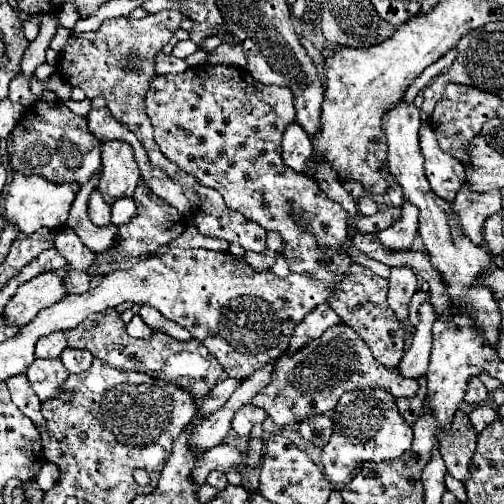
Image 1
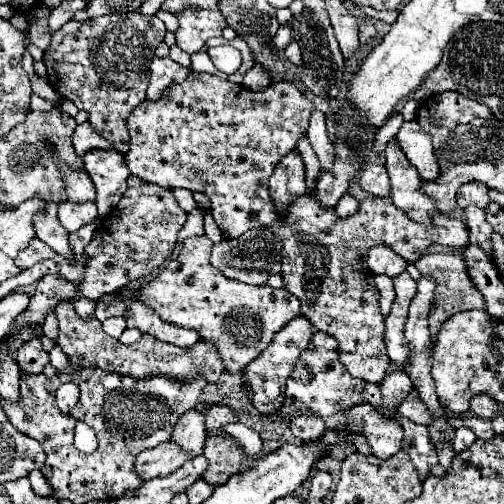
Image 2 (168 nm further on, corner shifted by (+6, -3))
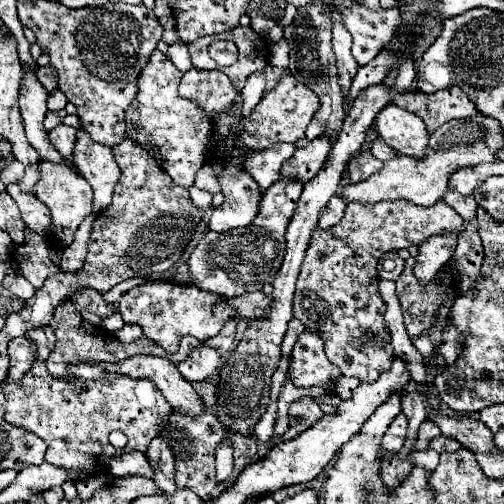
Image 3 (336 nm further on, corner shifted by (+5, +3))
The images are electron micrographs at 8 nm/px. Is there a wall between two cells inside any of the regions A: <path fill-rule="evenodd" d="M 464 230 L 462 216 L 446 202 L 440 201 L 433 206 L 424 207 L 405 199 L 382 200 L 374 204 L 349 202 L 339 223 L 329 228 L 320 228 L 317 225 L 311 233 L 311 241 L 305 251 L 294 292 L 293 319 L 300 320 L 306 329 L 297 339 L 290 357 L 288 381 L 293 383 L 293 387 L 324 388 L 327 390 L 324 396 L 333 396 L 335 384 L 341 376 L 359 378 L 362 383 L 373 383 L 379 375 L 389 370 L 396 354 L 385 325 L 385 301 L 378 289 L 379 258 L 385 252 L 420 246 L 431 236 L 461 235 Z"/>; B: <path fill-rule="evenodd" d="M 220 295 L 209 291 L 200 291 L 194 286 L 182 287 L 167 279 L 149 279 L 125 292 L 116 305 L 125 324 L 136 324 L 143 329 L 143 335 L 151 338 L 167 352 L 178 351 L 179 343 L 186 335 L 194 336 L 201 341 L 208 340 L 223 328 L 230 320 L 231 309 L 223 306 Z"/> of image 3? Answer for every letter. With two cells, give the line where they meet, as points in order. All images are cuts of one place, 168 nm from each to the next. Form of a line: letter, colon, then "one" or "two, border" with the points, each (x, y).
A: two, border (306, 329), (314, 329), (319, 334), (323, 341), (324, 354), (339, 368), (343, 375)
B: one

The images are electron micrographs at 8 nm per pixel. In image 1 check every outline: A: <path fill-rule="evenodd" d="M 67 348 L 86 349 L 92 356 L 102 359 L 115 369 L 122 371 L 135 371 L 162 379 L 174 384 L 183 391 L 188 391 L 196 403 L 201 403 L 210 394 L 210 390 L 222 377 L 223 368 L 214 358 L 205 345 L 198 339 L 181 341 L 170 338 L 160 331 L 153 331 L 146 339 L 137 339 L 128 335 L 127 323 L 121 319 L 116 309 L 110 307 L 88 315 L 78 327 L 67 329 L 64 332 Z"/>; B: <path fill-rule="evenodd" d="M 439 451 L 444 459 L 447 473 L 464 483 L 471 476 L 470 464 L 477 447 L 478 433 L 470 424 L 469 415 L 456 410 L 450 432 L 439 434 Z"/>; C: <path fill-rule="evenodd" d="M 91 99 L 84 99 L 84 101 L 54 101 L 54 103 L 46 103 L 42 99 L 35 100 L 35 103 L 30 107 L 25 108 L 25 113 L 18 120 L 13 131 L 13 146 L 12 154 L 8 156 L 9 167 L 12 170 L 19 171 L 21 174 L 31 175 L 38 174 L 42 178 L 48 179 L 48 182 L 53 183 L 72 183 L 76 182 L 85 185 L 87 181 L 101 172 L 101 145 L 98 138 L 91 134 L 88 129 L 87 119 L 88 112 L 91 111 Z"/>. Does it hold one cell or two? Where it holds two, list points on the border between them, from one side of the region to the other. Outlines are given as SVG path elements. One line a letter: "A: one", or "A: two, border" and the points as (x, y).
A: one
B: one
C: two, border (65, 102), (72, 111), (84, 118)

